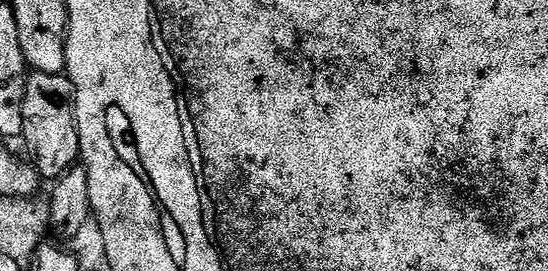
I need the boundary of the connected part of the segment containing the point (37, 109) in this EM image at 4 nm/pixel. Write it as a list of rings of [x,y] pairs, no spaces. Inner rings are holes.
[[[32,72],[24,91],[23,135],[28,158],[44,180],[55,181],[80,158],[73,86],[64,74]]]

